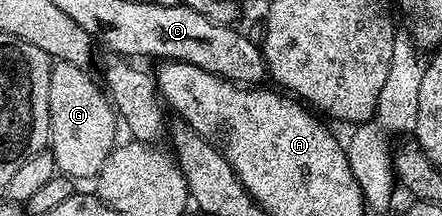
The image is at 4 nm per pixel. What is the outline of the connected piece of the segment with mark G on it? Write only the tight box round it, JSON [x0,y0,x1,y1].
[49,61,119,179]

